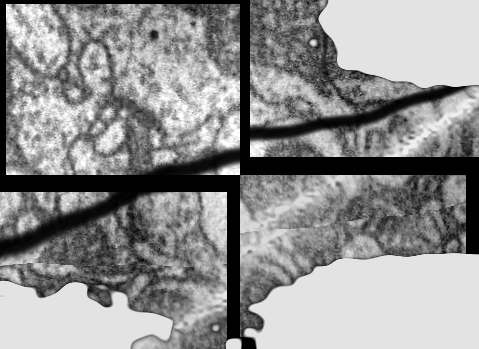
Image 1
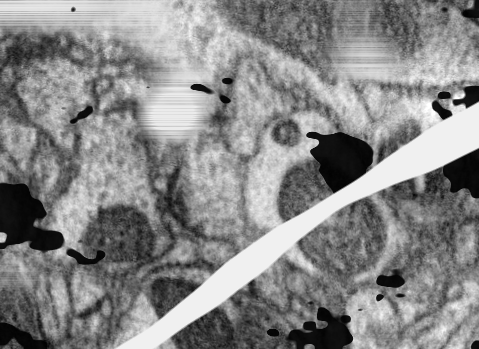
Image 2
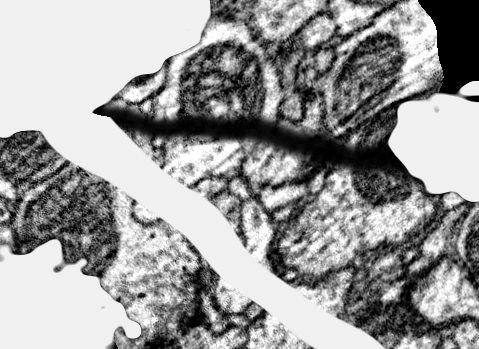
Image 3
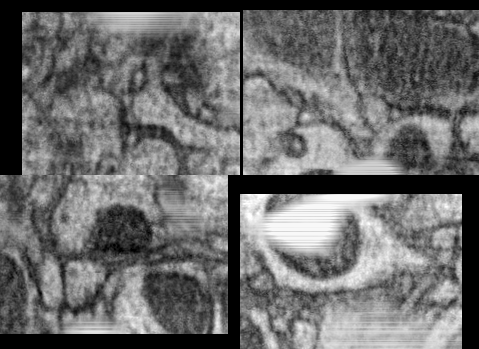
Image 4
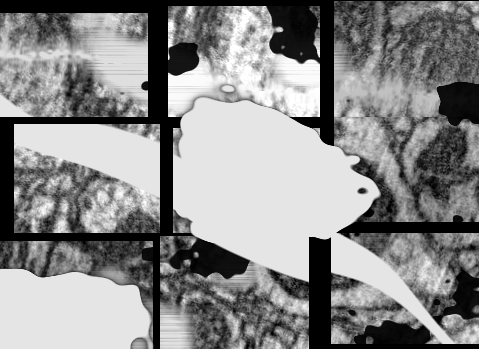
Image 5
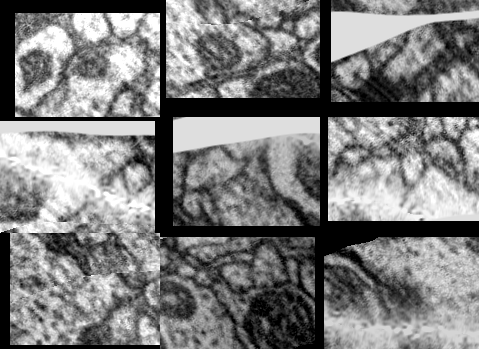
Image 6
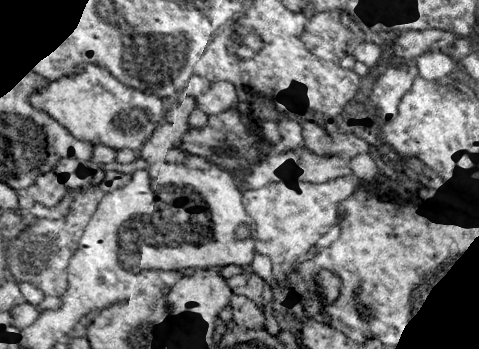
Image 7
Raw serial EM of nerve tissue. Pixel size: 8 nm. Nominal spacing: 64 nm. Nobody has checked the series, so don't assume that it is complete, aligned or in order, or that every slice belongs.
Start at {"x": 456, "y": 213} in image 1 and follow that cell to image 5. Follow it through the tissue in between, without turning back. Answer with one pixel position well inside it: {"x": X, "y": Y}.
{"x": 469, "y": 259}

